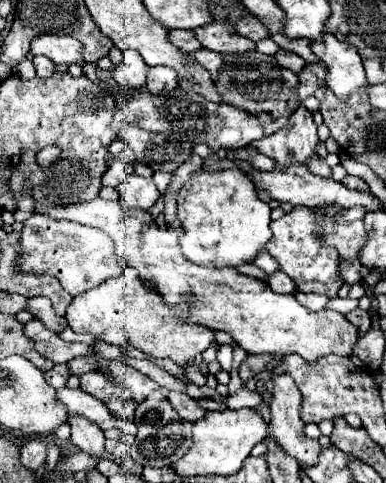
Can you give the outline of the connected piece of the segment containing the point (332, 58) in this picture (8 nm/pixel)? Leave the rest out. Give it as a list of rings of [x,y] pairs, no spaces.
[[[326,33],[322,43],[312,41],[312,51],[328,69],[326,87],[342,101],[346,101],[356,89],[366,87],[368,79],[364,73],[362,59],[352,45],[346,45],[334,35]]]

